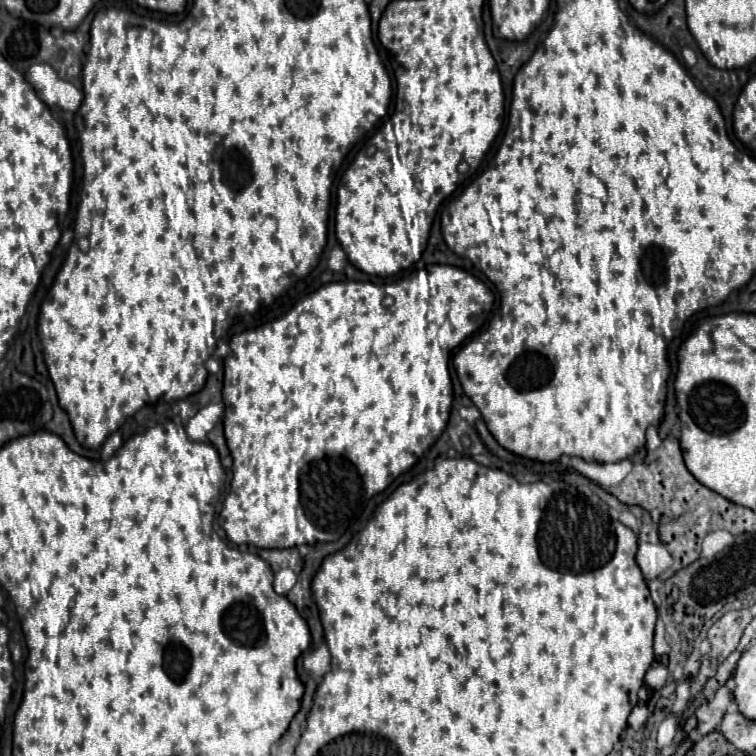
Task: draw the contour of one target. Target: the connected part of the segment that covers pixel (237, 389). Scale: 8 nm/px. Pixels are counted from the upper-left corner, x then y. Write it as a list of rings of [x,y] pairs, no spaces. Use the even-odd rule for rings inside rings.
[[[427,265],[421,271],[414,270],[405,281],[375,285],[361,281],[345,281],[345,283],[329,283],[315,293],[301,299],[289,313],[281,319],[275,319],[259,329],[245,331],[235,335],[229,341],[231,355],[227,355],[225,369],[225,387],[223,387],[223,403],[225,403],[225,439],[233,459],[231,489],[222,504],[219,520],[228,540],[235,544],[251,543],[259,549],[291,549],[299,545],[315,545],[317,541],[337,541],[343,531],[359,519],[367,505],[367,497],[373,497],[387,489],[393,479],[411,469],[425,451],[441,437],[447,427],[449,411],[453,407],[453,385],[449,377],[449,359],[455,347],[459,347],[467,337],[479,331],[493,307],[493,293],[489,287],[469,275],[463,269],[451,265]],[[391,297],[393,303],[389,307],[383,301]]]

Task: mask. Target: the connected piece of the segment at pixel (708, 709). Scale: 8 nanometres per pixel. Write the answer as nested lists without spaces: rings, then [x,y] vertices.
[[[723,685],[723,687],[715,693],[713,701],[709,701],[709,703],[705,703],[705,705],[701,705],[701,707],[697,709],[697,713],[695,713],[697,719],[699,719],[697,729],[699,729],[703,735],[715,731],[715,729],[721,725],[721,719],[723,719],[723,715],[727,713],[731,701],[733,701],[733,693],[731,693],[731,689],[729,689],[727,685]]]

